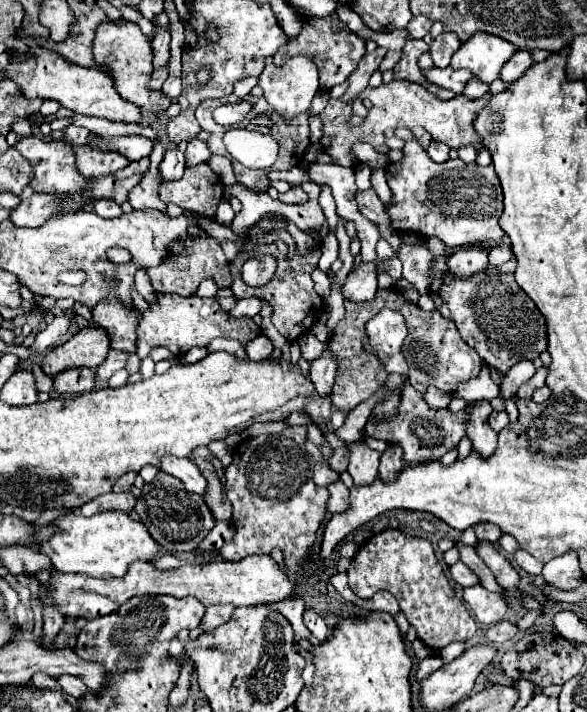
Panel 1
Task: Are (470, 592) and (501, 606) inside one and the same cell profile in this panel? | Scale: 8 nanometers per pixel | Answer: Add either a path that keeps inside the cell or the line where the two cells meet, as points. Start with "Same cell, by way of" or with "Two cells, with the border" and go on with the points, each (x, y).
Same cell, by way of (498, 606)

